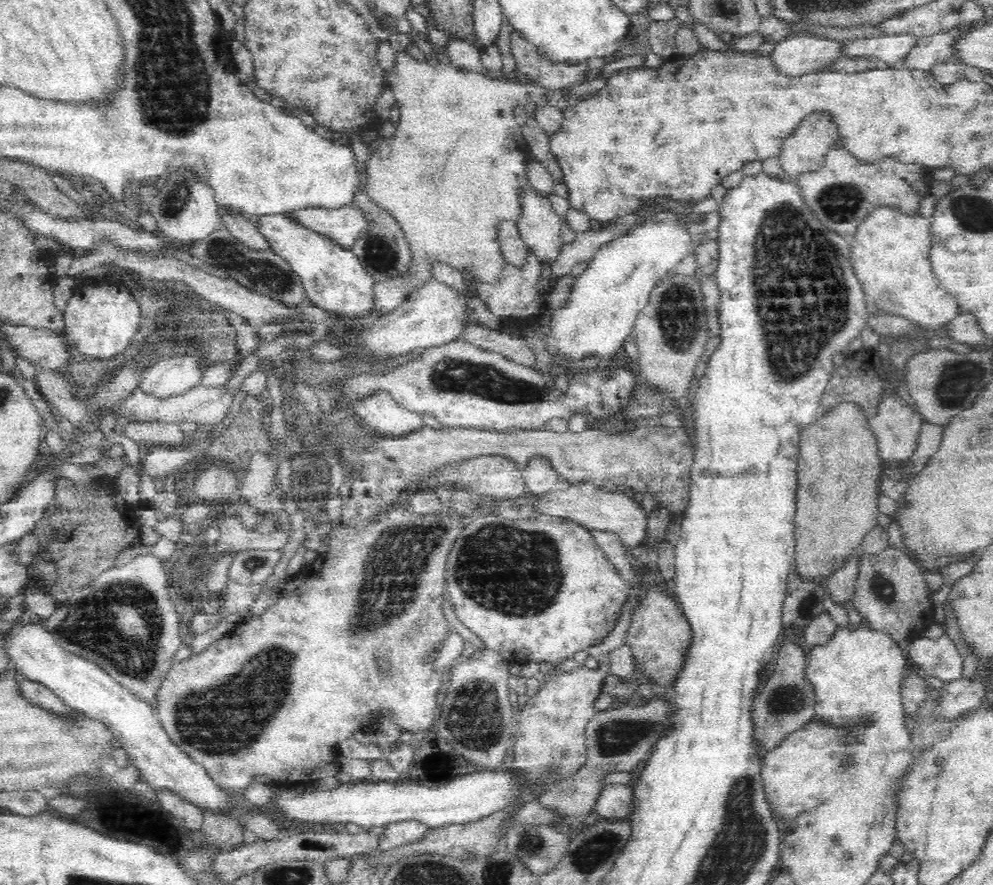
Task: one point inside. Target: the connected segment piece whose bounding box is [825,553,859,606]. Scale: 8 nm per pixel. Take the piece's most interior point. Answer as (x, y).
(841, 585)

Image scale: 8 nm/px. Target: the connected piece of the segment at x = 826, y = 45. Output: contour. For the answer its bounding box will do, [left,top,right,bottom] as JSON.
[770,33,840,78]

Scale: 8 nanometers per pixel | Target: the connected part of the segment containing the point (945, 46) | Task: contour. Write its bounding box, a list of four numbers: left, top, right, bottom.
[898,28,965,71]

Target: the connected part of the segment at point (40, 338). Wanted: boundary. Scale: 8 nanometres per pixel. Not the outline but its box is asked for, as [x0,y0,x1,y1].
[3,323,70,370]

